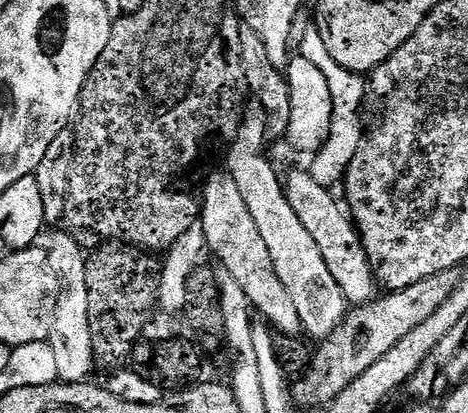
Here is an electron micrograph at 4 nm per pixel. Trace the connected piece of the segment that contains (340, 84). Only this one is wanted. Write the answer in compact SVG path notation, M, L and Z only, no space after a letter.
M309 29L305 33L298 51L299 54L306 57L306 61L314 61L314 65L318 65L318 69L322 69L327 85L330 86L333 114L328 135L332 137L332 147L328 149L326 147L313 158L315 161L312 166L309 166L308 172L317 184L333 190L343 182L348 165L357 155L357 149L366 134L366 123L362 121L360 106L364 103L367 104L368 83L365 78L354 72L342 69L342 65L338 65L334 61L334 57L330 57L330 49L326 49L326 41L322 41L320 32L315 29Z

